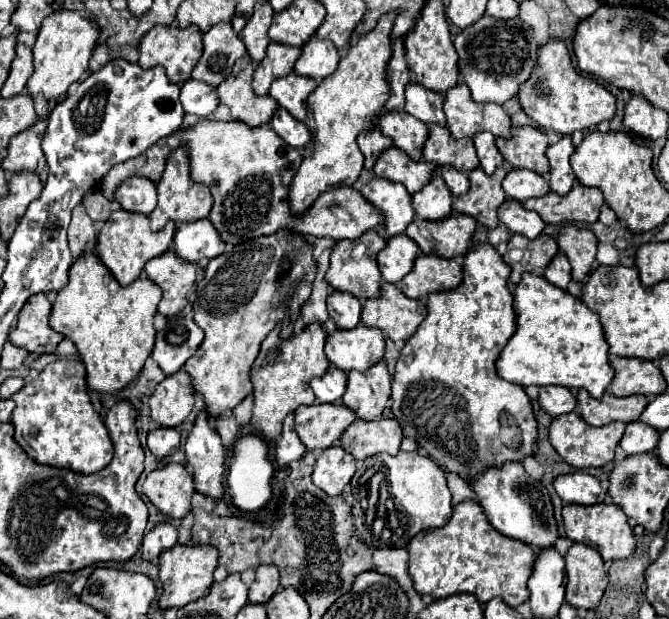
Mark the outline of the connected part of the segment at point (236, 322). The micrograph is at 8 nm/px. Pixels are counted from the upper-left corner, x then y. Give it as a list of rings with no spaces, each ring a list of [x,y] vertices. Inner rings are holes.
[[[278,231],[274,235],[262,235],[254,241],[246,241],[242,245],[232,247],[230,251],[210,259],[202,281],[198,281],[196,287],[196,301],[194,301],[194,323],[202,327],[204,341],[198,347],[198,353],[186,361],[184,369],[192,377],[192,385],[198,393],[204,395],[206,411],[210,415],[222,413],[226,409],[234,409],[250,391],[250,369],[252,363],[260,351],[260,343],[266,339],[266,335],[284,319],[290,317],[290,301],[300,287],[302,279],[312,279],[318,265],[312,257],[314,247],[304,241],[300,235],[294,235],[292,231]],[[282,259],[290,259],[290,269],[280,271]]]

